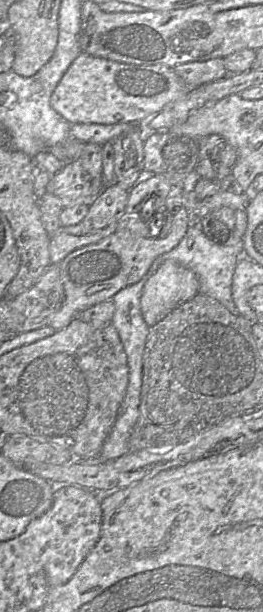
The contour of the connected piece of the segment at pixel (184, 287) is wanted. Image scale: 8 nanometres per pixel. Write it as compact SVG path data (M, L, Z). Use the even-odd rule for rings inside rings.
M175 260L164 261L143 287L140 304L147 325L154 326L176 307L194 298L199 294L199 287L198 277L191 269Z

